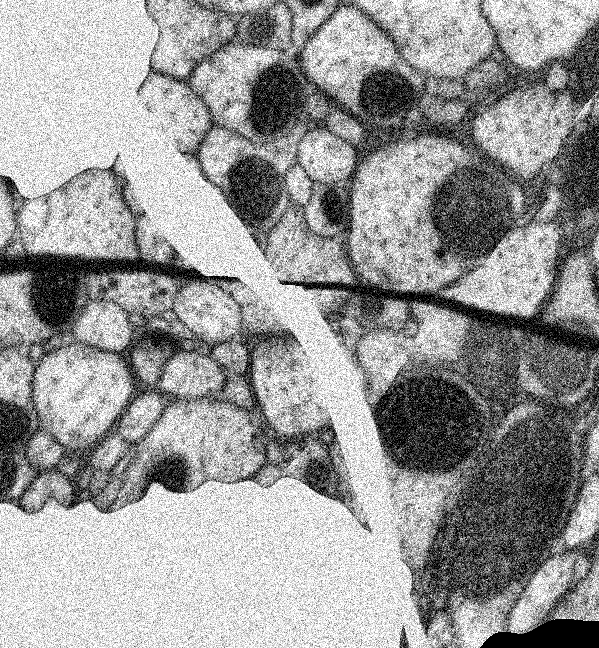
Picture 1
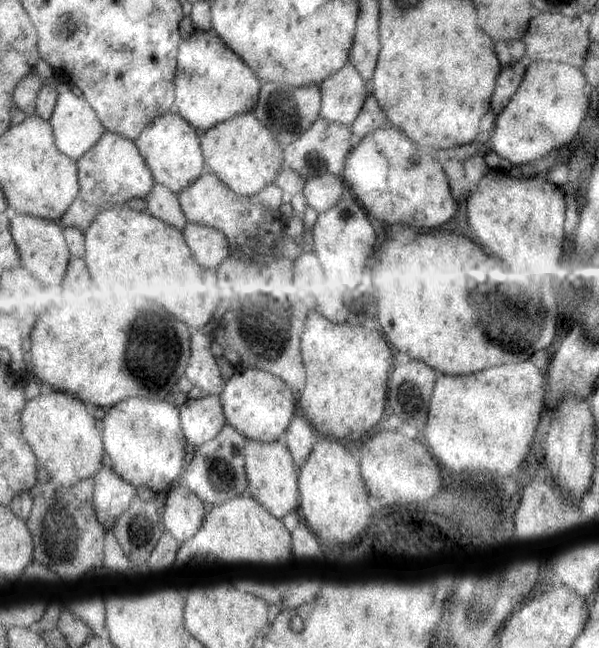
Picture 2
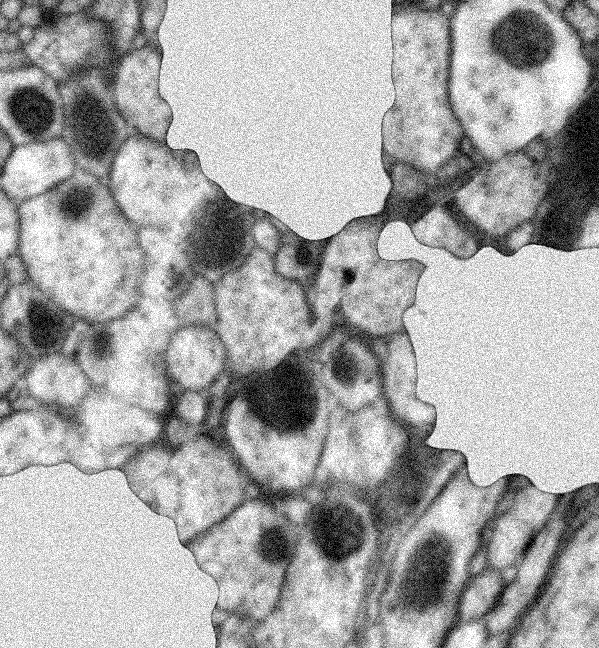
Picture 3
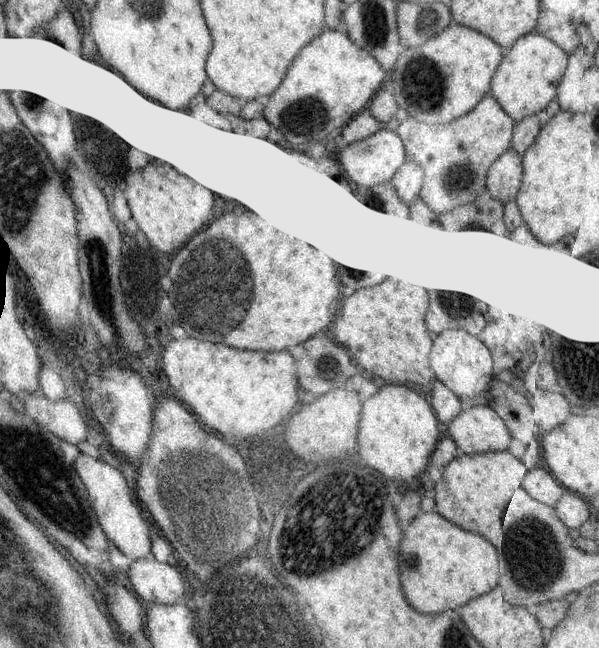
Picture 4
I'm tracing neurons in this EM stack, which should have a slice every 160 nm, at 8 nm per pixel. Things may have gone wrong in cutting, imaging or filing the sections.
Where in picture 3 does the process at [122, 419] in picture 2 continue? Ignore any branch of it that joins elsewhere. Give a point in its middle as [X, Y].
[38, 456]

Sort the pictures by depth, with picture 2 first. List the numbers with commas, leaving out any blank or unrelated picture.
2, 4, 1, 3

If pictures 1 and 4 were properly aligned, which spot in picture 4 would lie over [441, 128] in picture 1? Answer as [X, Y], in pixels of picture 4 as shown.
[238, 210]

